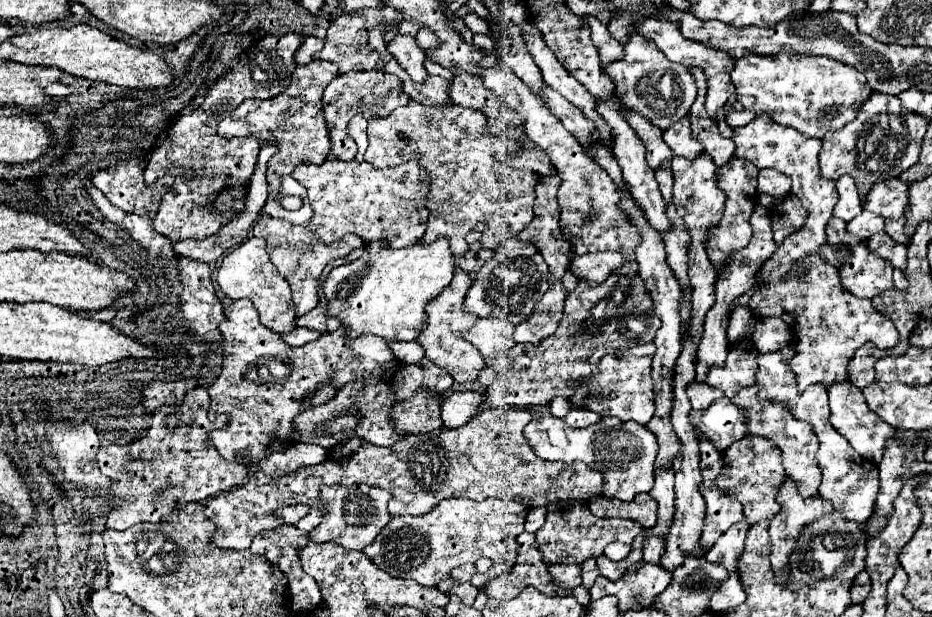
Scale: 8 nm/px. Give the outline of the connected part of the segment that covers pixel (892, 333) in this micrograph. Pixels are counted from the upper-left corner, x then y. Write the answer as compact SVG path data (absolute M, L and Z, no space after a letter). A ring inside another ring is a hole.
M754 118L750 124L734 128L734 144L736 156L752 162L762 168L776 168L792 178L792 194L796 194L802 206L808 212L808 218L800 230L786 236L784 242L776 248L776 252L760 266L756 272L756 292L750 298L750 308L756 316L764 316L764 310L770 308L772 302L782 310L782 320L794 328L794 348L796 356L790 362L798 378L798 388L806 390L810 384L822 382L830 386L834 382L842 382L848 378L846 366L854 350L864 342L874 342L878 348L892 348L898 342L898 330L894 324L884 318L870 300L856 298L848 290L840 286L838 270L830 270L824 262L818 262L814 254L818 254L818 246L826 244L824 226L832 216L836 196L836 182L828 180L820 174L818 152L822 148L820 138L808 138L798 134L798 130L790 126L782 126L772 118ZM794 258L810 258L810 286L798 286L798 282L782 282L782 274L790 270L790 262Z

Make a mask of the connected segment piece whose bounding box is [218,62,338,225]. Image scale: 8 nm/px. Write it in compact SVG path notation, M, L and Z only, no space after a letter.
M312 62L306 66L296 66L292 74L292 82L286 92L282 92L276 98L270 100L246 100L242 102L232 114L220 120L218 124L218 134L224 138L232 136L246 136L254 134L258 136L260 142L274 140L280 148L276 156L268 162L268 200L264 204L262 211L272 217L282 218L296 225L301 225L310 221L313 210L308 203L303 204L300 210L289 211L280 204L278 196L278 186L280 186L280 176L282 174L292 174L294 166L302 162L310 164L322 164L330 152L330 140L328 140L328 130L326 130L326 120L324 120L324 110L322 110L322 92L324 88L338 76L338 68L330 62Z

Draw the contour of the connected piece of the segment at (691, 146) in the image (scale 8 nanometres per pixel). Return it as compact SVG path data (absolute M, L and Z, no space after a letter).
M688 116L678 120L668 130L664 130L664 142L674 150L674 154L684 156L684 158L696 158L698 154L704 152L702 146L698 146L698 142L690 136L690 118Z

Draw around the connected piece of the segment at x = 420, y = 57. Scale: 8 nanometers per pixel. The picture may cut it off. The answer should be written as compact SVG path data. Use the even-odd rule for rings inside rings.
M396 34L390 42L386 42L386 48L414 82L424 82L428 74L424 68L424 50L418 50L418 46L414 46L412 36Z

